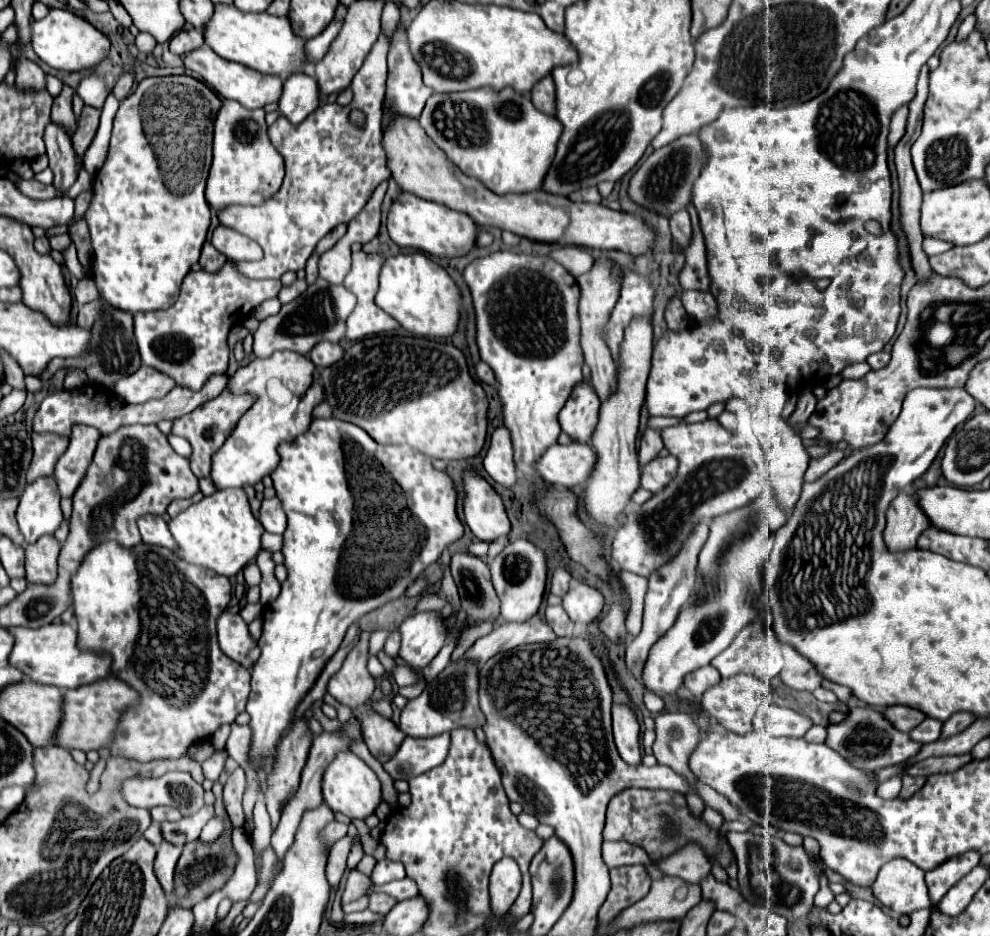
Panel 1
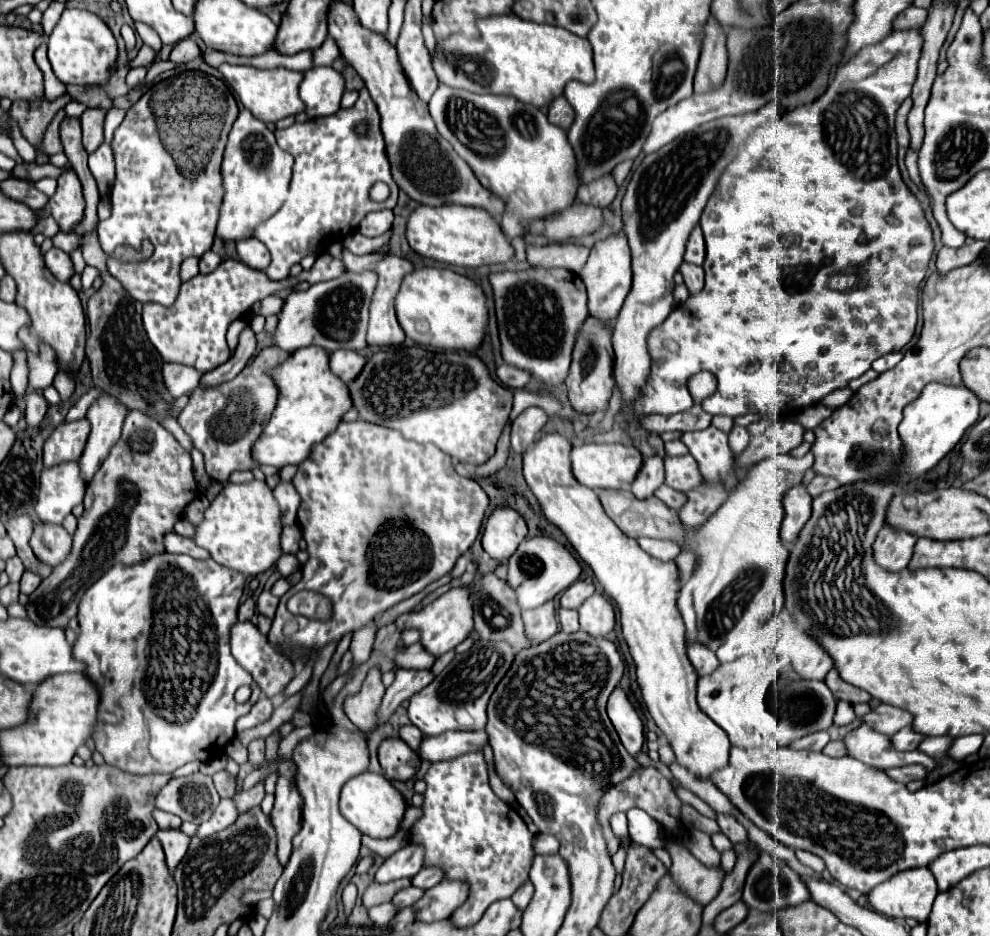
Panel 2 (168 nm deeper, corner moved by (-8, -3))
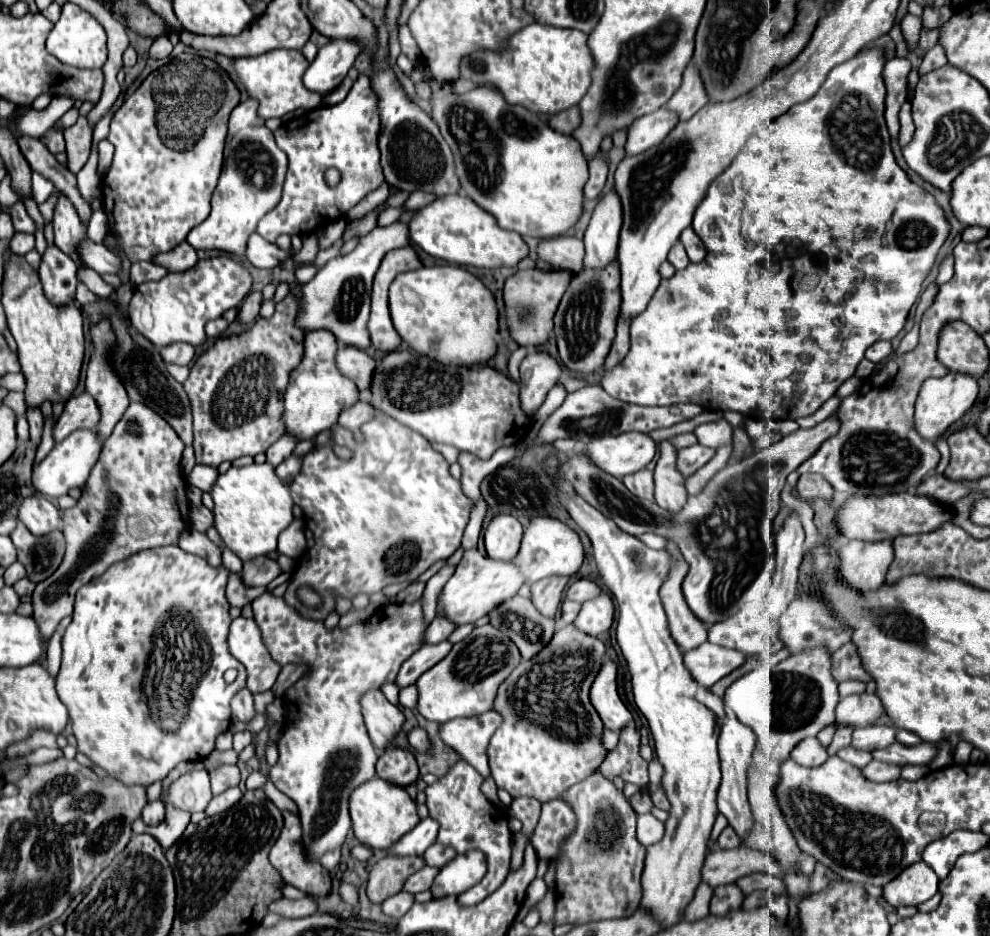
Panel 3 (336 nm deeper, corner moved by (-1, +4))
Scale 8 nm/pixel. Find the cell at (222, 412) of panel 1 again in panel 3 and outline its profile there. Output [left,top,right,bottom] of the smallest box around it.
[185,294,305,468]

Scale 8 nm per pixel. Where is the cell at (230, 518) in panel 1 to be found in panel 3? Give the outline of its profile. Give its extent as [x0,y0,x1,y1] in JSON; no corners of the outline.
[211,462,293,560]

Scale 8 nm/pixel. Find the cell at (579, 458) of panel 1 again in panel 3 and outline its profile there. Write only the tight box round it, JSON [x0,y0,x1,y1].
[583,432,657,478]

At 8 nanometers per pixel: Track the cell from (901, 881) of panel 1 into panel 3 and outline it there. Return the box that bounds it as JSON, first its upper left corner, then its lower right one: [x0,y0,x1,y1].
[885,860,937,908]

